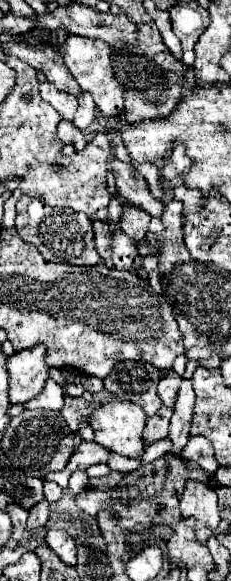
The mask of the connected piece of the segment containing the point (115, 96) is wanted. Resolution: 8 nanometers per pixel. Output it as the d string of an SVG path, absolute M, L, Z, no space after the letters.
M69 35L65 53L63 53L63 61L65 61L67 69L73 73L75 81L81 85L81 89L89 91L93 95L95 105L101 109L101 113L105 117L113 117L123 109L123 87L121 87L121 83L117 83L113 69L109 65L111 53L113 51L105 41L89 39L89 37L81 37L81 35Z

